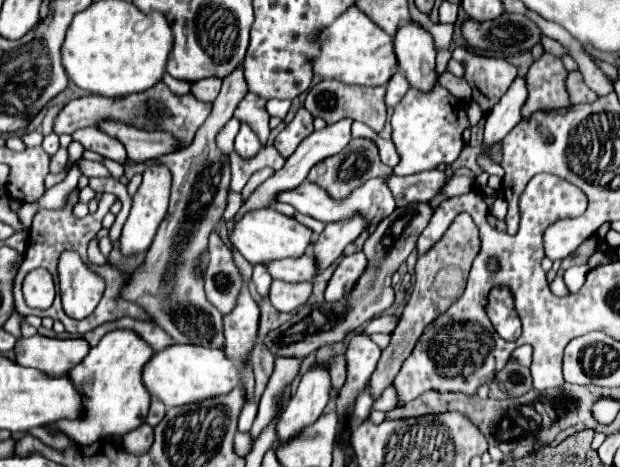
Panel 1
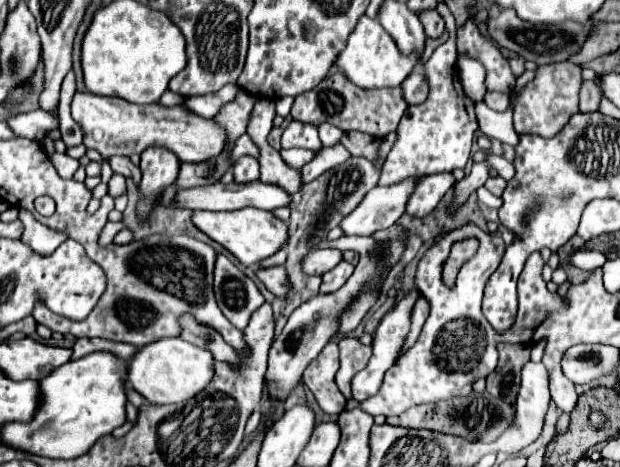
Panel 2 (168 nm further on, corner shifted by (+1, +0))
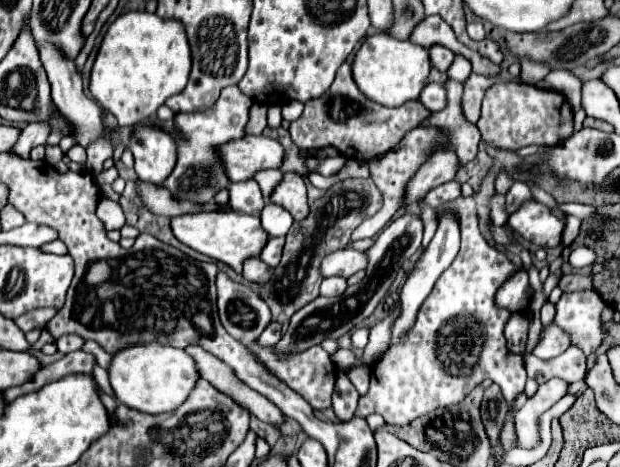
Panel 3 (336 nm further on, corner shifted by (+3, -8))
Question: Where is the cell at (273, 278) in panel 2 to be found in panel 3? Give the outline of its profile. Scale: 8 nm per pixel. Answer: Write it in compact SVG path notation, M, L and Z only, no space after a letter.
M249 258L249 260L245 260L245 264L243 264L243 276L245 276L249 282L265 284L265 282L269 282L269 278L273 276L273 268L265 266L265 262L261 262L261 258Z

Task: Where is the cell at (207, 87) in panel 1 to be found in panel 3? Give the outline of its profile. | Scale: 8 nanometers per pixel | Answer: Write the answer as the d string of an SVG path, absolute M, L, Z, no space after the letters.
M229 86L221 92L219 100L201 112L191 112L191 114L177 114L175 124L177 130L183 138L177 142L177 166L171 172L171 176L165 180L165 188L171 190L171 194L179 200L191 200L191 202L211 202L215 192L221 188L227 188L229 180L225 176L225 170L221 162L215 156L215 146L233 140L233 138L243 138L245 124L249 118L249 106L253 100L245 94L239 92L237 86Z

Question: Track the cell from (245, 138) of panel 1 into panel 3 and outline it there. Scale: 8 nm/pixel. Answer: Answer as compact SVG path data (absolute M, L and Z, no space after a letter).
M255 180L229 184L229 194L231 194L229 204L231 204L233 210L245 212L245 214L259 214L265 206L263 194L261 194Z

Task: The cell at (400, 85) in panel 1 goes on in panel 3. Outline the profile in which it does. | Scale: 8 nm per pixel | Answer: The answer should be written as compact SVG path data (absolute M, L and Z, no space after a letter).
M425 84L425 90L421 92L419 100L431 112L445 108L445 88L443 88L443 84Z

